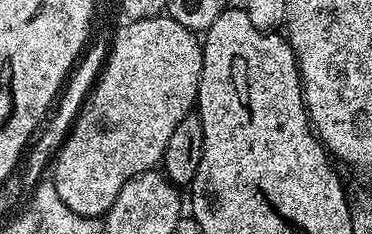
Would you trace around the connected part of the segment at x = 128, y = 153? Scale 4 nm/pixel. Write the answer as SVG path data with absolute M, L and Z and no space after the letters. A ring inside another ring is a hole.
M167 16L128 20L123 24L125 26L112 35L111 49L95 81L90 101L76 115L67 140L50 166L50 179L63 203L82 217L107 215L114 200L118 200L118 192L122 192L131 178L156 170L163 163L170 135L186 115L193 113L198 96L204 47L193 31L182 28L178 20Z

